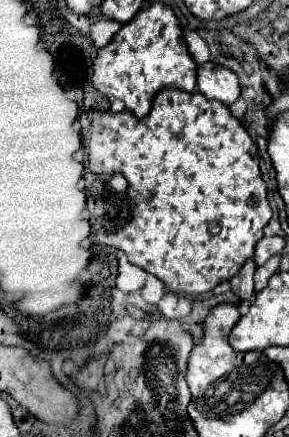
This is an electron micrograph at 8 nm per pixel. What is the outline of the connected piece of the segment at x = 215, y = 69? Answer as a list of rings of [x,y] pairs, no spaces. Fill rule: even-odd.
[[[212,61],[198,65],[198,91],[206,99],[216,99],[224,105],[230,105],[240,97],[238,77],[230,69]]]

